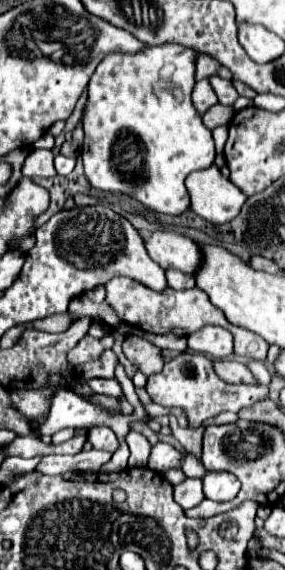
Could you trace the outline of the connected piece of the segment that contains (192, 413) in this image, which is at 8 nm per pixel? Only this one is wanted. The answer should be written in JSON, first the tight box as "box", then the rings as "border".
{"box":[147,352,267,428],"border":[[[181,352],[173,360],[169,360],[159,374],[149,376],[147,392],[155,404],[167,408],[181,408],[187,416],[189,428],[199,428],[205,420],[217,416],[223,410],[239,412],[241,408],[251,406],[257,400],[267,398],[267,386],[253,386],[253,384],[227,384],[223,382],[215,370],[213,360],[205,354],[187,354]]]}

